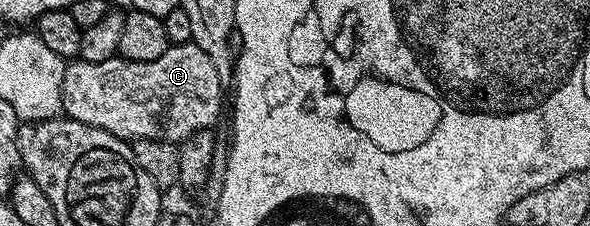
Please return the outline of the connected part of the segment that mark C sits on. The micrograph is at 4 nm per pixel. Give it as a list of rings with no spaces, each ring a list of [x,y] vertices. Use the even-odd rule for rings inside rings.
[[[192,41],[172,44],[167,49],[167,53],[163,53],[163,57],[155,57],[155,61],[131,61],[120,57],[114,57],[107,61],[87,61],[78,57],[65,63],[65,72],[61,78],[61,110],[68,118],[81,121],[84,125],[97,126],[99,129],[106,130],[107,133],[114,134],[117,138],[128,141],[158,139],[159,141],[180,144],[181,140],[189,137],[191,133],[216,128],[215,125],[221,119],[221,109],[224,105],[226,108],[227,91],[219,81],[219,73],[215,73],[215,65],[211,65],[211,57],[207,57],[207,53],[203,53],[203,49],[199,49]]]

